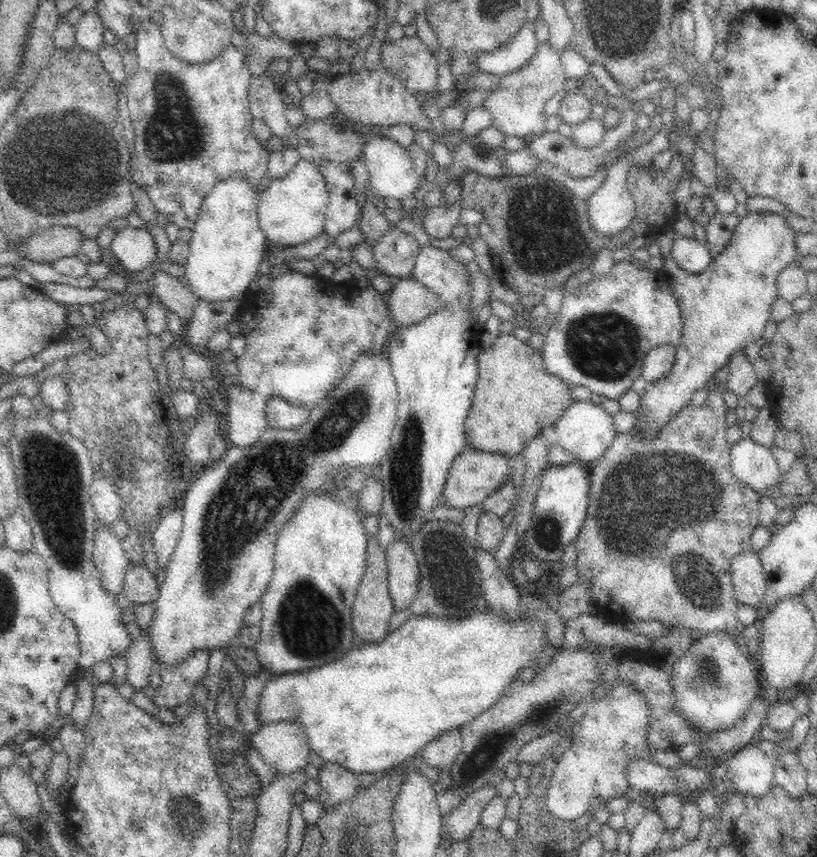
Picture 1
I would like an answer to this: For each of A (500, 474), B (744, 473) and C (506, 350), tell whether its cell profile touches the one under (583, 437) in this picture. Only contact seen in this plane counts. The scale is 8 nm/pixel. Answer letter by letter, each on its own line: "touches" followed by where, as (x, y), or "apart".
A: apart
B: apart
C: touches (564, 413)

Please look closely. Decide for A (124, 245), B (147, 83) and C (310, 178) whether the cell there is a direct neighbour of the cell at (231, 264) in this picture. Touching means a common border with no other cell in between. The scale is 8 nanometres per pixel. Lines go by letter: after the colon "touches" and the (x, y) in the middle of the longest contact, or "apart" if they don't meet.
A: apart
B: touches (215, 185)
C: touches (259, 224)

